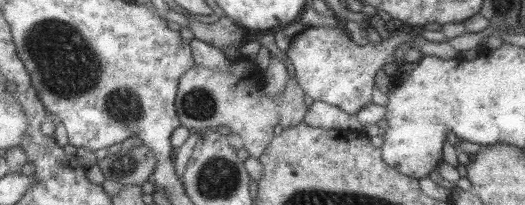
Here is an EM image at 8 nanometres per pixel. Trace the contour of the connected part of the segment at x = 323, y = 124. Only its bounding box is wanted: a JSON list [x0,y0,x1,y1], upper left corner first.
[306,101,364,132]

